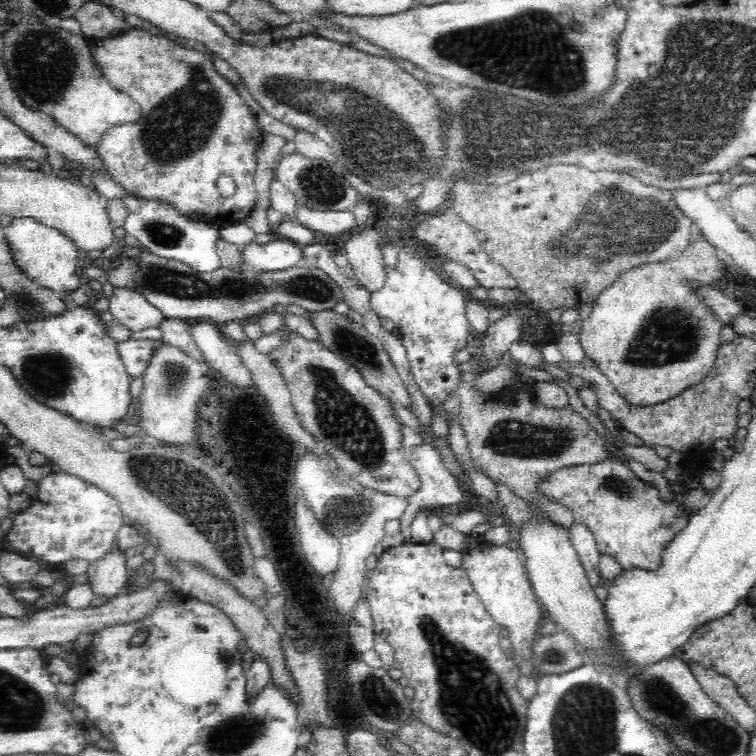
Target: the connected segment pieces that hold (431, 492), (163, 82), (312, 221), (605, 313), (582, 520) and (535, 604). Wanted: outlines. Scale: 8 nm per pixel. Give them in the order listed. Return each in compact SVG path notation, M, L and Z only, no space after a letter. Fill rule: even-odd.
M427 440L426 442L416 446L409 453L410 464L416 469L420 477L420 488L412 495L412 502L408 504L408 508L404 510L403 515L399 519L399 531L391 535L385 534L381 544L385 549L399 546L402 543L411 542L411 526L416 518L416 514L420 509L429 506L456 506L462 504L466 500L466 488L462 481L452 474L448 468L443 465L441 453Z
M133 28L122 34L122 36L116 36L116 38L87 38L86 41L92 53L95 66L102 71L102 74L106 77L110 85L112 85L112 88L130 95L130 98L141 106L141 117L138 120L135 120L133 123L110 125L106 130L103 130L102 134L99 136L94 149L97 158L101 161L101 166L105 168L108 176L120 186L122 190L125 190L125 192L128 192L130 195L169 204L182 216L190 220L211 223L219 230L223 230L227 225L240 223L240 221L244 221L248 218L248 216L252 214L252 210L254 210L258 198L254 178L257 169L258 146L260 146L260 142L262 142L264 133L262 129L258 127L256 118L252 114L252 111L250 111L250 107L246 105L242 96L236 91L235 85L228 82L228 80L218 72L209 54L178 46L166 40L164 37L160 37L160 35L152 34L150 30L144 30L144 28ZM222 175L231 176L236 184L236 190L229 198L224 198L220 195L215 186L215 180Z
M299 205L296 210L296 220L310 230L319 230L334 237L351 235L354 230L359 229L352 209L323 211Z
M696 226L696 232L692 234L692 240L689 240L686 249L674 260L671 259L661 264L652 264L635 269L618 278L612 286L609 286L603 293L603 296L597 301L597 304L593 306L592 312L589 314L588 318L582 322L582 331L579 336L581 347L586 356L597 360L602 372L606 374L606 377L612 382L614 387L618 389L620 395L626 397L626 400L630 401L630 403L635 405L656 404L658 401L676 396L678 393L685 391L688 387L698 384L706 378L718 361L718 350L721 347L720 330L724 328L724 325L722 321L718 319L718 315L716 315L716 311L713 310L713 306L709 306L709 304L705 302L703 291L712 289L712 291L722 291L724 294L732 295L732 292L734 290L739 290L740 287L737 275L738 270L728 267L728 264L724 262L724 258L720 256L720 252L716 250L716 246L711 244L703 234L703 230L700 229L699 226Z
M605 459L579 465L554 469L534 481L534 490L542 498L549 500L562 511L572 515L572 524L585 528L600 554L608 554L618 561L622 569L653 569L659 563L659 550L678 532L689 518L683 516L682 505L678 501L664 503L659 498L656 487L624 470L620 463Z
M466 534L460 545L460 568L473 586L480 602L486 607L490 616L508 630L511 645L522 658L532 656L538 622L542 618L542 606L534 593L534 587L526 562L522 560L516 549L507 544L494 544L485 538L485 534Z

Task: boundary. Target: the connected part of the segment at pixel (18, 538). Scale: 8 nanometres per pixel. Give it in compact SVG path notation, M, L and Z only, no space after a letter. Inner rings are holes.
M60 470L42 478L39 484L33 504L12 519L11 529L2 536L12 550L38 556L43 563L52 567L72 558L92 562L118 544L118 532L127 521L114 500L104 492Z

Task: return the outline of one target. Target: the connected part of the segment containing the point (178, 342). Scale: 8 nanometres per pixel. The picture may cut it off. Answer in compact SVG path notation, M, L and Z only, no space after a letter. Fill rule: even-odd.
M167 318L160 324L163 339L167 344L170 344L172 348L176 348L176 350L180 350L184 356L205 366L207 364L206 357L196 346L189 327L187 322L180 319Z

